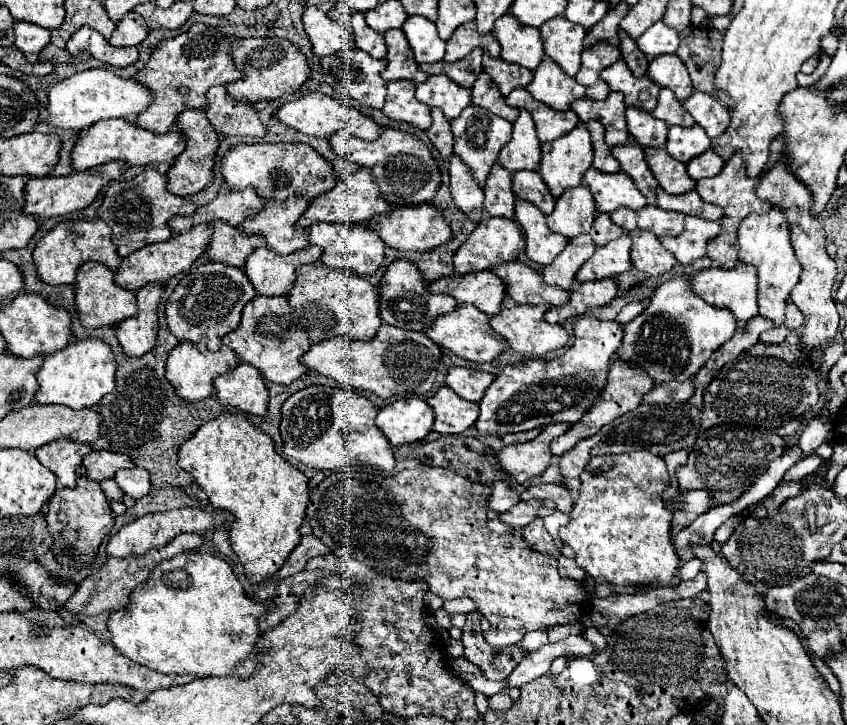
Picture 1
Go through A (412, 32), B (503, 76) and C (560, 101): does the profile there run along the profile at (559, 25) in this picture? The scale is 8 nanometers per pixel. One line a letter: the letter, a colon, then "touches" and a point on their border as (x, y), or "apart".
A: apart
B: apart
C: touches (558, 66)

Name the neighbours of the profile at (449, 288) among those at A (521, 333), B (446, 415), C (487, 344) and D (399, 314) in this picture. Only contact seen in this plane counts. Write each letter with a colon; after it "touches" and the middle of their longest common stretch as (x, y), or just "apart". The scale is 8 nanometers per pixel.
A: touches (500, 307)
B: apart
C: touches (476, 308)
D: touches (442, 293)

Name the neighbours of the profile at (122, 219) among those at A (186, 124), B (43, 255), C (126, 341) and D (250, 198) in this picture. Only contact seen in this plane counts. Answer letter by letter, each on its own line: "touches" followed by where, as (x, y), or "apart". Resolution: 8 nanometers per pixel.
A: touches (170, 192)
B: touches (111, 235)
C: apart
D: touches (178, 215)

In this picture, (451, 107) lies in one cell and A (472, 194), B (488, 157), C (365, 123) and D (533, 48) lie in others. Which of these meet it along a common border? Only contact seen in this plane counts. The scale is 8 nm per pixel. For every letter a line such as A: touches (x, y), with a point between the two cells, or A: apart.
A: apart
B: touches (460, 112)
C: apart
D: apart

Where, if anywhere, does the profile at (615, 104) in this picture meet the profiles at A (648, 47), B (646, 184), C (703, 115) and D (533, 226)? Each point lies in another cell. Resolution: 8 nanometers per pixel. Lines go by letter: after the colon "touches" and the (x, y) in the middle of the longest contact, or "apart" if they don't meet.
A: apart
B: touches (622, 144)
C: apart
D: apart

